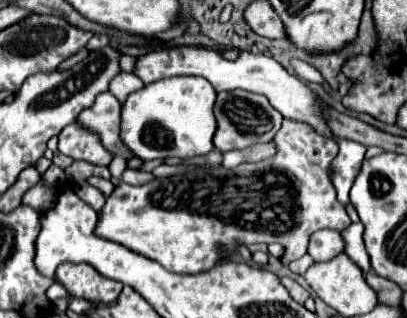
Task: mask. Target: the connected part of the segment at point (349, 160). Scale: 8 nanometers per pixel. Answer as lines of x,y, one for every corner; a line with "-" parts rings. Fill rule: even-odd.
334,138
340,146
336,158
332,160
332,184
338,192
338,202
348,206
350,204
350,198
348,198
348,192
354,183
354,176
358,174
360,170
360,162
364,158
364,152
366,152
366,146
358,144
358,142
352,142
352,140
344,140
344,138

